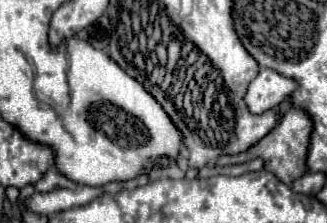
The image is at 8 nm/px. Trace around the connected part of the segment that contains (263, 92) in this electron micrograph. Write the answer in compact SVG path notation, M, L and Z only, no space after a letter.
M264 68L248 84L244 102L252 114L262 114L266 110L276 108L280 102L284 102L296 90L296 86L298 84L294 80L284 78L276 70Z

